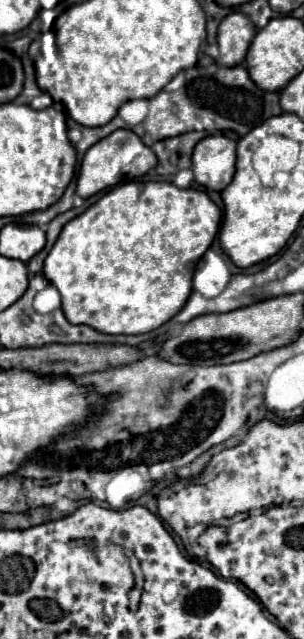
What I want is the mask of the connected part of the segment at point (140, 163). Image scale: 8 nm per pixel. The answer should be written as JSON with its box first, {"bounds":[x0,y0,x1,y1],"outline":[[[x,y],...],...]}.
{"bounds":[76,129,158,199],"outline":[[[116,129],[114,133],[110,133],[108,137],[100,139],[98,143],[94,143],[84,159],[82,159],[82,165],[80,165],[80,173],[78,173],[78,183],[76,183],[76,193],[82,197],[82,199],[88,199],[108,187],[114,187],[122,181],[128,181],[128,179],[134,179],[134,177],[140,177],[144,175],[146,171],[150,171],[152,167],[156,167],[158,159],[154,155],[154,151],[150,147],[146,147],[142,143],[142,139],[130,131],[130,129]]]}

